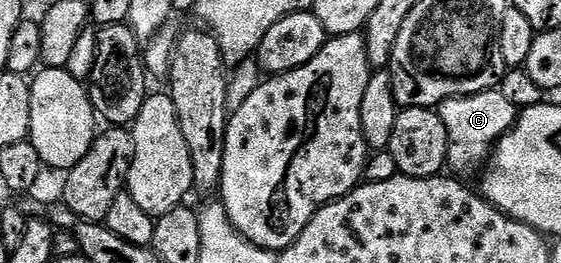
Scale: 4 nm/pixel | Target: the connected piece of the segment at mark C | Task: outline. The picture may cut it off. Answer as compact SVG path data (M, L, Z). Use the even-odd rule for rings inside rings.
M498 88L450 98L439 103L437 109L447 133L447 166L455 169L452 171L459 176L477 169L479 165L482 167L488 161L489 151L514 126L517 117L516 106L509 104Z

